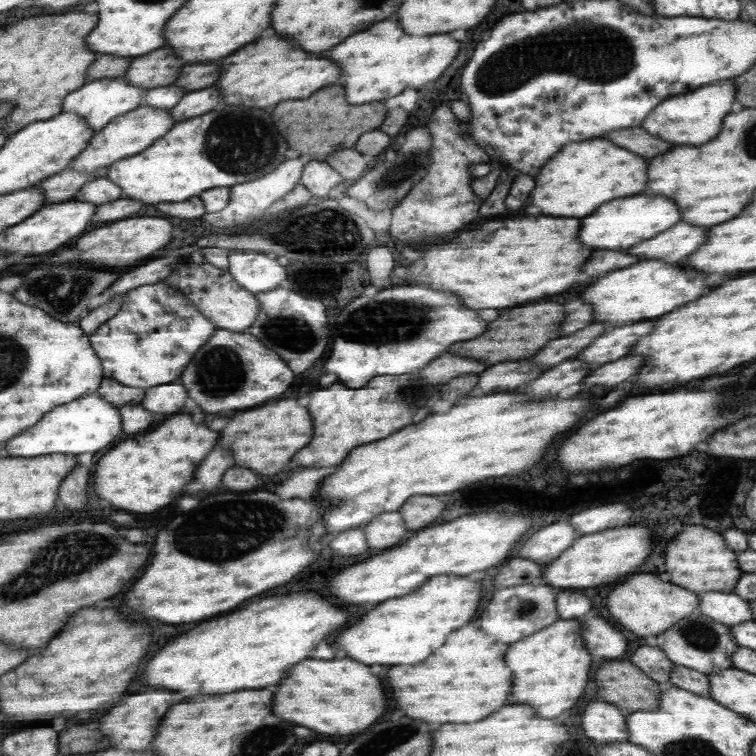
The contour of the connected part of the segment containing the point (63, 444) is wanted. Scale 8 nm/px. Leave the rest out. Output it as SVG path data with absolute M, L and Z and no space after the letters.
M90 393L66 406L57 406L38 421L38 426L24 430L18 438L6 442L8 456L22 456L34 458L49 454L84 454L84 452L98 452L114 442L120 436L120 414L118 408L110 402L102 400L101 395Z

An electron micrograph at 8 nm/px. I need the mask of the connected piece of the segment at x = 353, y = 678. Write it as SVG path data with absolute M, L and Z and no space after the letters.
M306 658L306 662L290 668L290 674L286 674L286 678L278 684L278 690L274 692L274 714L278 714L278 718L330 736L364 732L376 722L376 718L386 712L386 706L386 692L382 690L380 680L370 674L370 668L366 664L350 658Z

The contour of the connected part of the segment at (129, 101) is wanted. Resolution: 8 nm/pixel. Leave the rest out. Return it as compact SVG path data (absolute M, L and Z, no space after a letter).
M123 77L88 80L82 88L74 90L73 93L66 96L62 101L62 112L78 114L80 118L84 118L84 122L88 126L92 126L92 130L103 130L114 118L138 109L142 104L142 97L146 96L146 90L146 88L132 86Z

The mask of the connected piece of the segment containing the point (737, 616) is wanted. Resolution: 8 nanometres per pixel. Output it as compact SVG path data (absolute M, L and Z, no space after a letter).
M701 592L697 595L701 599L698 612L714 620L714 622L734 626L753 620L750 601L744 600L736 593Z

